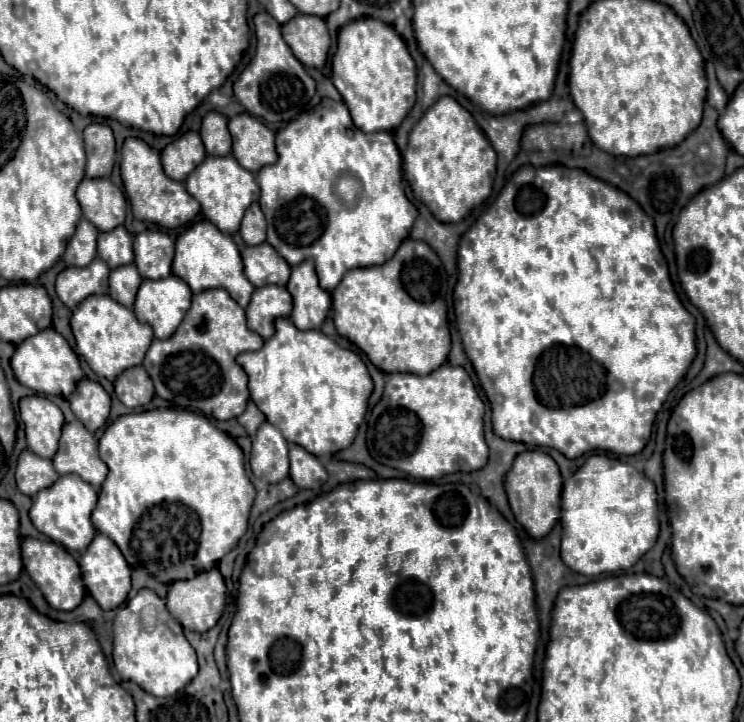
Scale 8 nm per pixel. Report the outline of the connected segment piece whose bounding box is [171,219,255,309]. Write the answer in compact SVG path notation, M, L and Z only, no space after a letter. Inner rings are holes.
M207 219L195 221L193 225L189 225L175 241L175 259L173 259L173 275L181 277L193 293L197 291L205 291L205 289L215 289L221 287L225 291L229 291L229 295L245 309L249 305L251 293L253 293L253 285L247 281L245 273L243 273L243 263L241 263L241 255L239 249L235 245L235 241L221 233L213 223L209 223Z

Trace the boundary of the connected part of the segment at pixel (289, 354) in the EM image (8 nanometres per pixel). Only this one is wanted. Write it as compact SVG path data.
M281 317L275 321L275 335L269 337L259 351L241 353L237 357L237 363L245 369L249 377L253 403L257 403L259 411L267 417L267 421L273 423L289 443L297 443L317 457L331 455L351 445L365 417L367 401L373 391L373 381L357 353L339 347L319 329L297 331L297 327L293 327L287 317Z

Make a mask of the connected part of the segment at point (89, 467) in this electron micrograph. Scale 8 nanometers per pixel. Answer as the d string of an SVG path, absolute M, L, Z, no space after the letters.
M81 421L63 425L53 465L59 475L75 473L87 483L93 483L93 487L99 487L107 475L107 467L97 451L97 441Z

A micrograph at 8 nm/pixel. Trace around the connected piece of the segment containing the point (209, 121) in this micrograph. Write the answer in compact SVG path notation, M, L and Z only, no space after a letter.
M207 113L201 123L201 139L207 155L229 155L231 135L227 131L227 117L221 113Z

